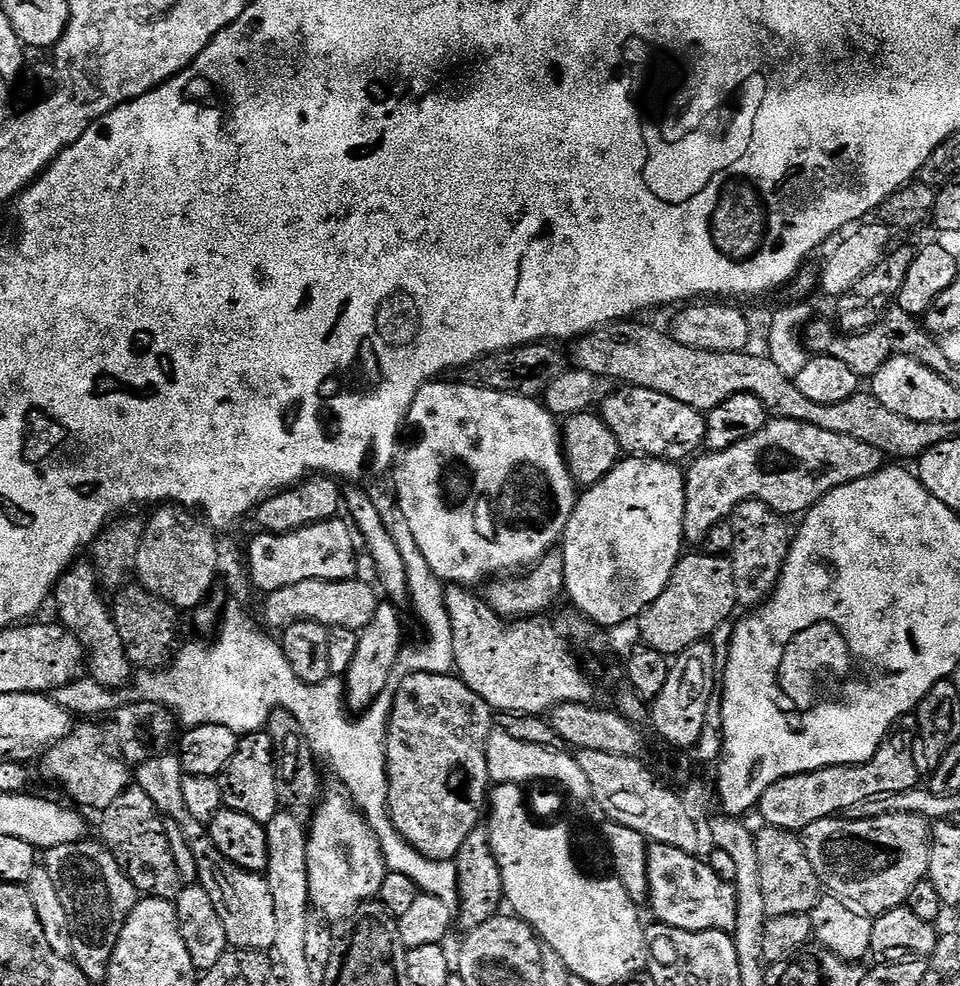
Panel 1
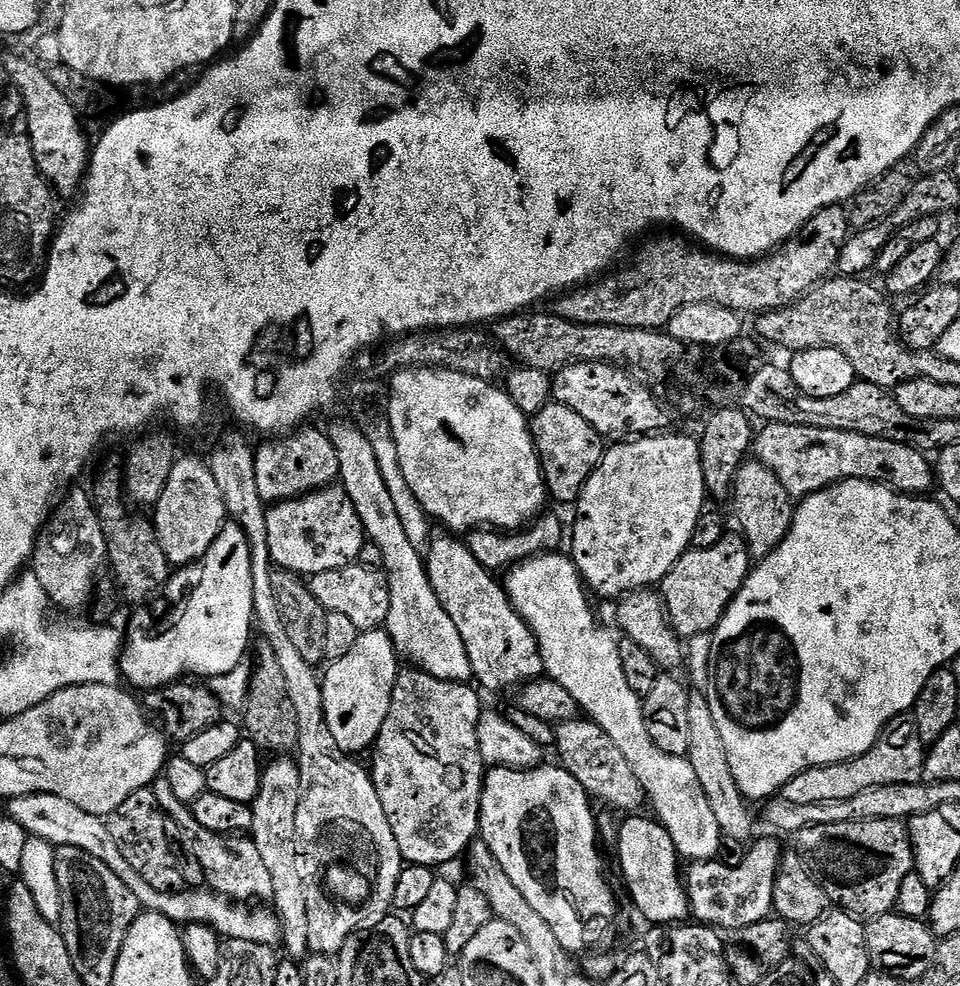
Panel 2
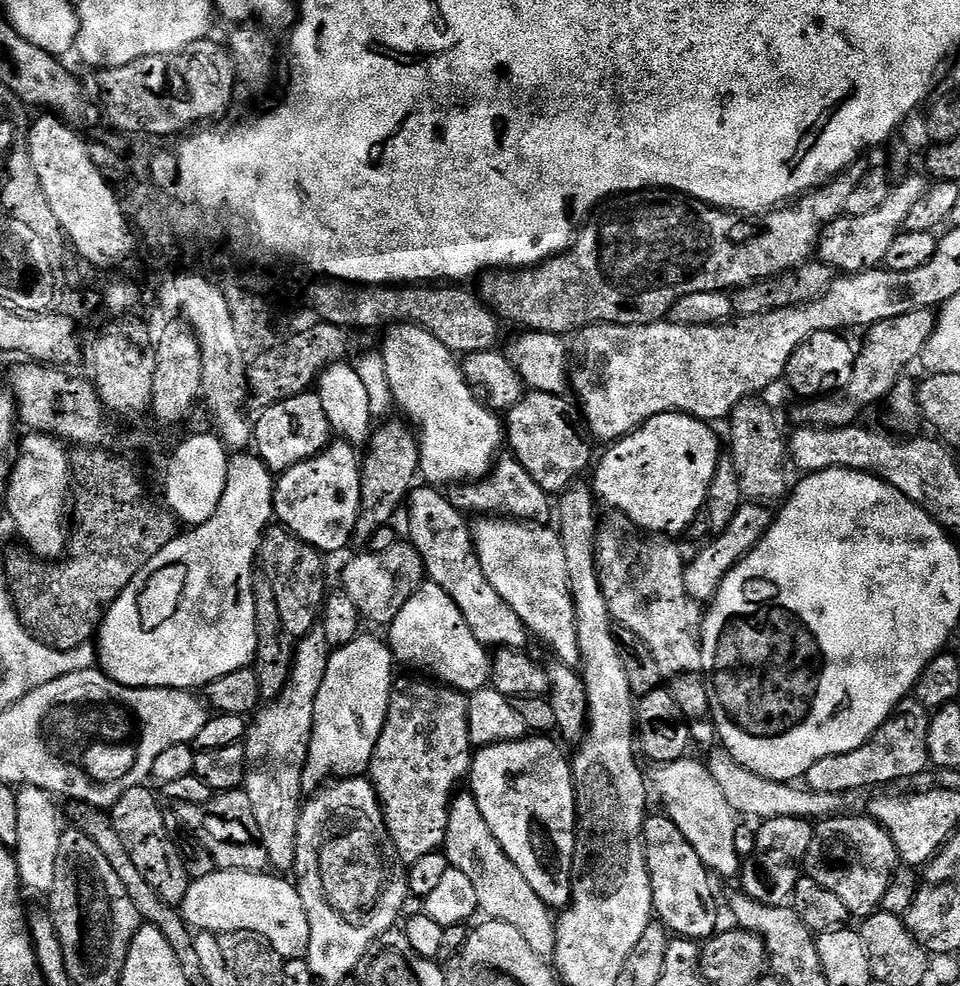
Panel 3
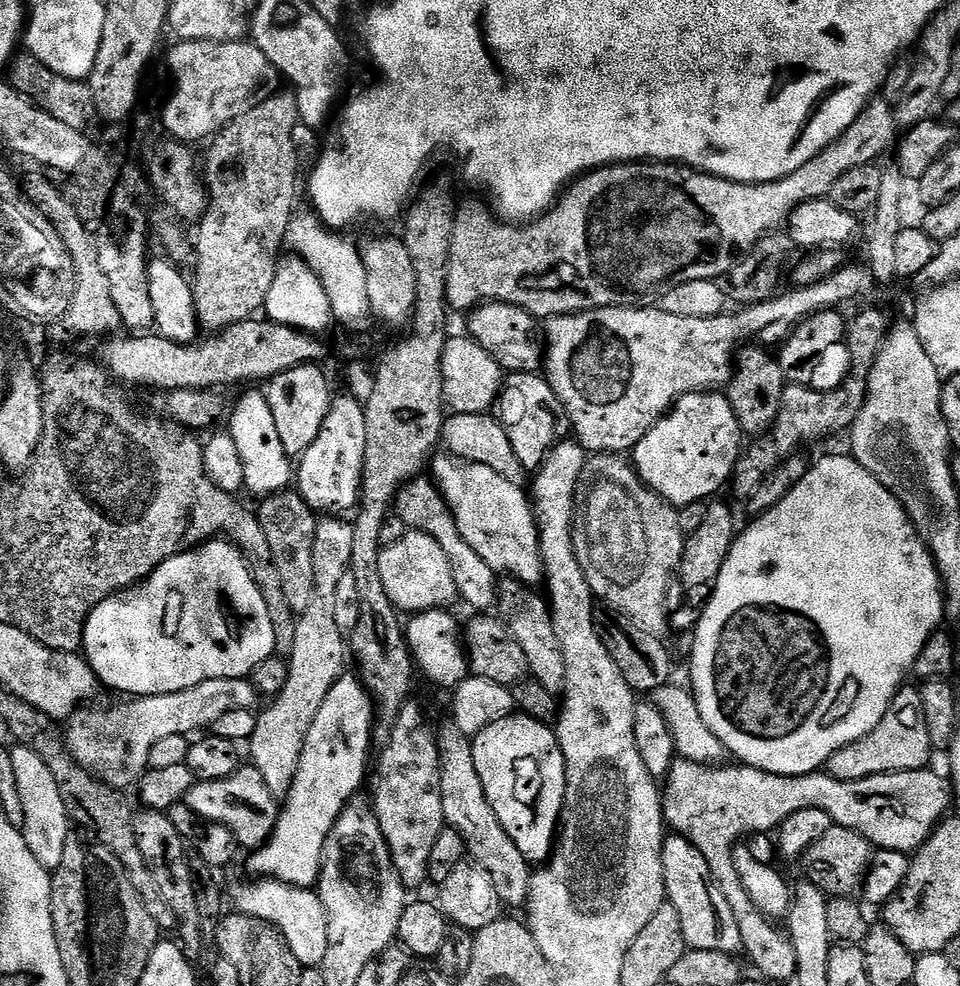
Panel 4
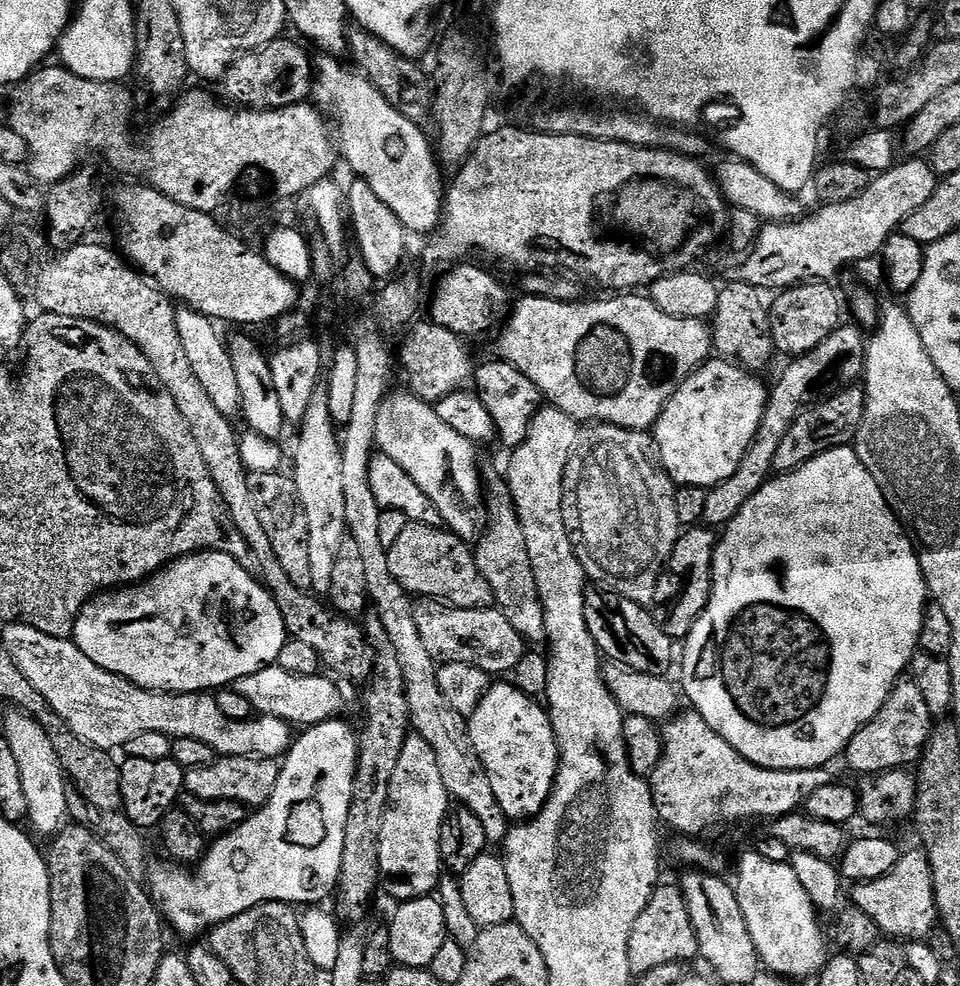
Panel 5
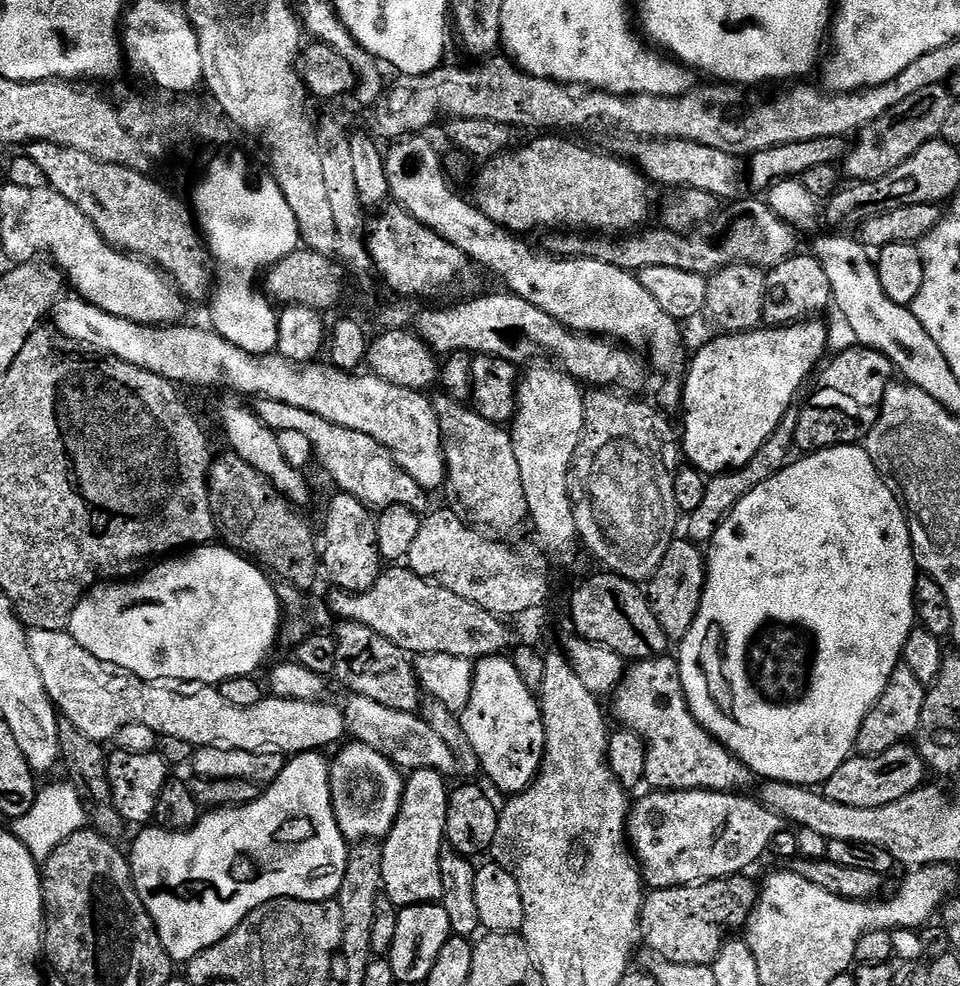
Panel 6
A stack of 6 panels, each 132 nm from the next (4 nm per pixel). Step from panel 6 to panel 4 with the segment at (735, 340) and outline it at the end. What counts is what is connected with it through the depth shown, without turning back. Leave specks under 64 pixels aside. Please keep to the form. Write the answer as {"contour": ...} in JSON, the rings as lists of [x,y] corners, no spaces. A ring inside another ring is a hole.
{"contour":[[[720,390],[691,392],[676,401],[660,421],[631,449],[630,460],[644,482],[644,487],[662,497],[667,504],[683,506],[699,500],[707,501],[720,487],[732,479],[732,471],[742,451],[740,423],[730,406],[727,395]]]}

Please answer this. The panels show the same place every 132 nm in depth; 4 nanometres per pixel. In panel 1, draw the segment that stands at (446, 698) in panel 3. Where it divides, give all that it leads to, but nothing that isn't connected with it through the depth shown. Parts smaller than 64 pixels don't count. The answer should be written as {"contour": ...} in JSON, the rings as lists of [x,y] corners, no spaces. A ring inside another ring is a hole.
{"contour":[[[415,672],[395,685],[386,742],[388,813],[398,834],[410,842],[418,854],[431,860],[455,861],[458,850],[462,850],[462,842],[466,842],[481,823],[490,796],[486,742],[493,731],[494,710],[482,702],[459,675]]]}

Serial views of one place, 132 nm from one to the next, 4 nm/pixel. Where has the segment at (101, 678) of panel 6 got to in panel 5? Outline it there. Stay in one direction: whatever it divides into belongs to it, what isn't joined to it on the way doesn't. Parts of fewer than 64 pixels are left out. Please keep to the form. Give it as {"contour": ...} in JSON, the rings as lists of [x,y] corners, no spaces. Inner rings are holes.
{"contour":[[[5,623],[2,643],[14,658],[18,670],[26,674],[30,686],[50,702],[50,706],[70,726],[70,730],[78,738],[82,738],[93,748],[105,750],[123,749],[130,738],[145,732],[146,734],[166,734],[173,738],[198,738],[198,742],[206,742],[220,756],[257,756],[260,760],[276,760],[283,757],[292,747],[294,739],[293,725],[273,716],[257,715],[250,720],[234,722],[234,718],[226,718],[218,706],[215,695],[208,692],[151,692],[131,684],[113,672],[102,670],[71,639],[54,638],[50,634],[42,634],[42,630],[34,630],[25,624]]]}

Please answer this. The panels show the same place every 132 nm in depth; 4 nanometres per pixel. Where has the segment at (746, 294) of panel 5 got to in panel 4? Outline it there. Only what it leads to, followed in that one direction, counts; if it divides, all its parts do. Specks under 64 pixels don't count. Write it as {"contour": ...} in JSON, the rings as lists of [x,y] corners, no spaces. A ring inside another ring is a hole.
{"contour":[[[764,346],[741,347],[735,353],[732,379],[726,385],[726,395],[740,423],[740,431],[747,435],[749,432],[752,438],[767,433],[775,425],[786,387],[779,359],[768,352],[771,351]]]}

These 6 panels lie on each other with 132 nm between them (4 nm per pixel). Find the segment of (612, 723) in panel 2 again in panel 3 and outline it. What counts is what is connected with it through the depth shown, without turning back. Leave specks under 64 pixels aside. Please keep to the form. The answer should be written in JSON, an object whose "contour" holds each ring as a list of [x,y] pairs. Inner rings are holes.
{"contour":[[[480,518],[472,528],[472,541],[476,543],[478,562],[482,562],[482,574],[490,578],[490,586],[502,594],[502,598],[522,618],[529,633],[536,636],[553,652],[559,663],[569,666],[580,664],[580,647],[576,629],[576,611],[572,591],[566,574],[566,550],[562,550],[562,538],[552,526],[533,526],[507,518]],[[685,758],[683,760],[675,760],[674,762],[670,762],[669,764],[659,765],[655,769],[656,771],[656,788],[654,784],[654,792],[660,795],[660,800],[664,804],[665,808],[664,812],[671,820],[674,822],[676,826],[678,826],[678,830],[682,831],[682,836],[686,838],[688,842],[694,847],[695,853],[701,858],[704,865],[707,866],[708,870],[711,873],[714,873],[717,877],[718,875],[724,878],[732,878],[732,880],[737,879],[742,871],[742,858],[737,854],[735,849],[735,835],[737,834],[737,826],[738,826],[738,818],[733,808],[728,804],[728,801],[722,794],[722,789],[718,787],[718,782],[714,782],[714,774],[710,774],[710,770],[708,769],[707,763],[701,762],[700,764],[696,760],[692,760],[693,758]]]}

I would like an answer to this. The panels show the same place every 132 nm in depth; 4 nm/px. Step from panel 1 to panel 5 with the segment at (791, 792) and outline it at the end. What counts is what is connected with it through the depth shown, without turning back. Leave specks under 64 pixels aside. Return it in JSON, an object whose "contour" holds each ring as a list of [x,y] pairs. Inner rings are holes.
{"contour":[[[901,678],[892,687],[892,693],[888,695],[878,714],[874,714],[874,718],[866,722],[866,726],[862,726],[858,734],[854,734],[854,738],[850,738],[842,753],[842,760],[848,763],[850,771],[861,772],[861,777],[864,778],[875,778],[882,772],[894,772],[919,765],[933,727],[934,718],[926,707],[918,686],[911,678]]]}

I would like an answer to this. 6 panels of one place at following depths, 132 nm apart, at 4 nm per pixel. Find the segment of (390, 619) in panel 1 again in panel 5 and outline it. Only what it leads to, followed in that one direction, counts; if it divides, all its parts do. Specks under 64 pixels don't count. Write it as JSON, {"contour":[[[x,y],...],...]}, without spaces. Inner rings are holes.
{"contour":[[[344,718],[313,724],[301,732],[304,733],[301,736],[299,733],[293,739],[292,747],[283,757],[278,786],[274,786],[274,794],[270,794],[263,808],[255,809],[248,820],[233,832],[215,837],[195,867],[181,866],[175,862],[151,865],[146,888],[171,931],[173,928],[184,936],[196,936],[263,904],[265,900],[277,900],[293,906],[316,906],[321,903],[319,900],[326,899],[328,895],[329,899],[337,891],[342,870],[346,818],[356,781],[358,732]]]}

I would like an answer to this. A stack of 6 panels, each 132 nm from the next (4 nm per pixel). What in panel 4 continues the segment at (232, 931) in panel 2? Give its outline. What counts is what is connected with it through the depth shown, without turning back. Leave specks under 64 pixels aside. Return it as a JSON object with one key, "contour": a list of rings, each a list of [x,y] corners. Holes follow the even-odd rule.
{"contour":[[[260,878],[252,884],[242,884],[232,892],[233,908],[239,915],[256,917],[274,925],[283,934],[283,938],[291,953],[298,958],[301,967],[321,967],[324,963],[326,950],[329,949],[329,926],[326,922],[325,908],[321,904],[319,893],[313,889],[298,888],[271,878]]]}

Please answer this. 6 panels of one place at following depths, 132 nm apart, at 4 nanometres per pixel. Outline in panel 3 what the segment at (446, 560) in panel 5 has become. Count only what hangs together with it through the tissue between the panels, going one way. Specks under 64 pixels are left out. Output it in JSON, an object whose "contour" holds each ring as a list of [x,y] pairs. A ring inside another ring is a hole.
{"contour":[[[397,542],[394,546],[389,546],[387,550],[378,550],[377,552],[364,550],[361,552],[361,556],[354,557],[353,560],[345,566],[342,590],[347,596],[354,598],[354,606],[358,606],[361,617],[363,617],[367,623],[369,620],[372,624],[387,626],[391,624],[393,618],[398,614],[398,610],[402,610],[402,606],[406,606],[406,602],[410,602],[412,595],[426,583],[424,560],[411,542]]]}

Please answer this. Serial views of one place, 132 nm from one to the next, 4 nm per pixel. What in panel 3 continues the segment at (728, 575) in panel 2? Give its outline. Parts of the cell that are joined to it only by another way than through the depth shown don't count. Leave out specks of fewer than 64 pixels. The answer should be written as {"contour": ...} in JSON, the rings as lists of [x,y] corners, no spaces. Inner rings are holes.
{"contour":[[[764,502],[741,503],[738,514],[734,514],[734,518],[730,521],[730,526],[726,526],[726,530],[715,533],[714,538],[709,539],[697,551],[701,552],[693,560],[691,557],[685,563],[684,585],[688,591],[689,601],[711,602],[716,597],[726,574],[730,574],[730,570],[734,570],[734,566],[738,566],[738,562],[742,562],[742,558],[746,558],[746,554],[750,554],[750,550],[754,550],[754,546],[758,546],[758,542],[766,534],[766,530],[770,530],[774,512],[773,509],[768,508],[771,507]]]}

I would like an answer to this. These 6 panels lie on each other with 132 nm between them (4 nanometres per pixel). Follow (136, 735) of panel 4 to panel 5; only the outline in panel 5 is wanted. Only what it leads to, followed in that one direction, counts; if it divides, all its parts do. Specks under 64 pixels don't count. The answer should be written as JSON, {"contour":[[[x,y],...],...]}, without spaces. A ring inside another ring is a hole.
{"contour":[[[269,666],[254,674],[246,674],[246,678],[238,678],[234,685],[242,698],[250,701],[253,713],[262,716],[273,716],[293,726],[311,726],[327,720],[335,720],[344,708],[344,696],[335,679],[327,675],[299,676],[290,674],[278,666]]]}

